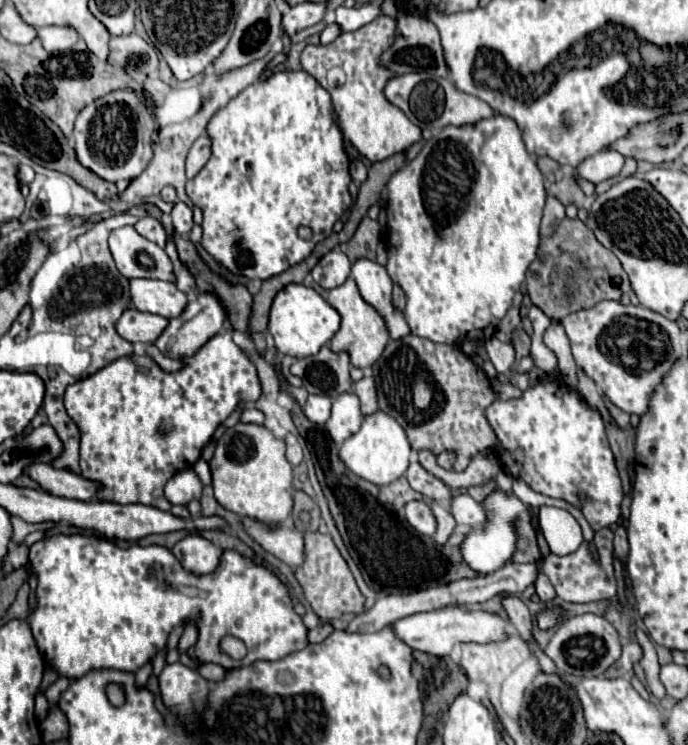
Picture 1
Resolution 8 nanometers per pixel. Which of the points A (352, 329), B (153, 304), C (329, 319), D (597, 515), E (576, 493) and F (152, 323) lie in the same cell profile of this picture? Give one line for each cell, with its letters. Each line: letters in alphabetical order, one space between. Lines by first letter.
A
B
C
D E
F

